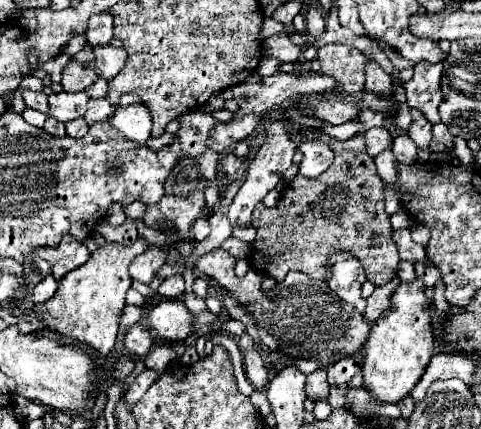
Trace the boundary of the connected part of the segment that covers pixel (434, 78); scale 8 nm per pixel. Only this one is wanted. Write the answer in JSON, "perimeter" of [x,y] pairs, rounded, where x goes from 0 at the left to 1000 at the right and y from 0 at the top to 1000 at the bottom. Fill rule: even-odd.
{"perimeter":[[[867,147],[863,175],[838,203],[846,212],[846,245],[871,254],[896,287],[913,287],[909,245],[917,235],[921,147]]]}

